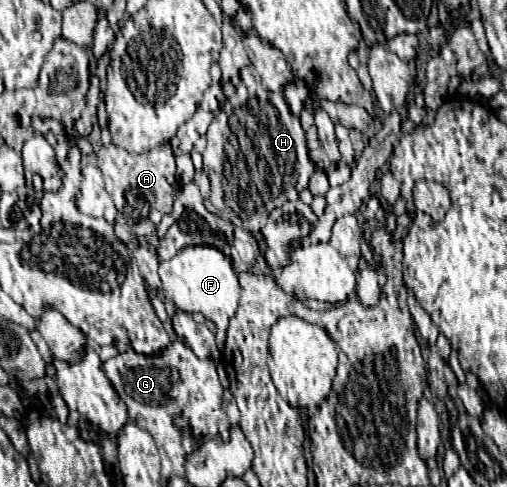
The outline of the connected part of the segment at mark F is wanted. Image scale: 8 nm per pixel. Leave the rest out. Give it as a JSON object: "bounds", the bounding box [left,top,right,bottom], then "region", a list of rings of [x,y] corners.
{"bounds":[159,245,241,351],"region":[[[189,245],[183,247],[173,259],[161,261],[159,277],[163,283],[163,293],[171,297],[181,311],[185,313],[199,311],[217,325],[217,347],[221,351],[225,345],[225,331],[229,319],[237,311],[239,289],[241,289],[231,257],[209,245]]]}

